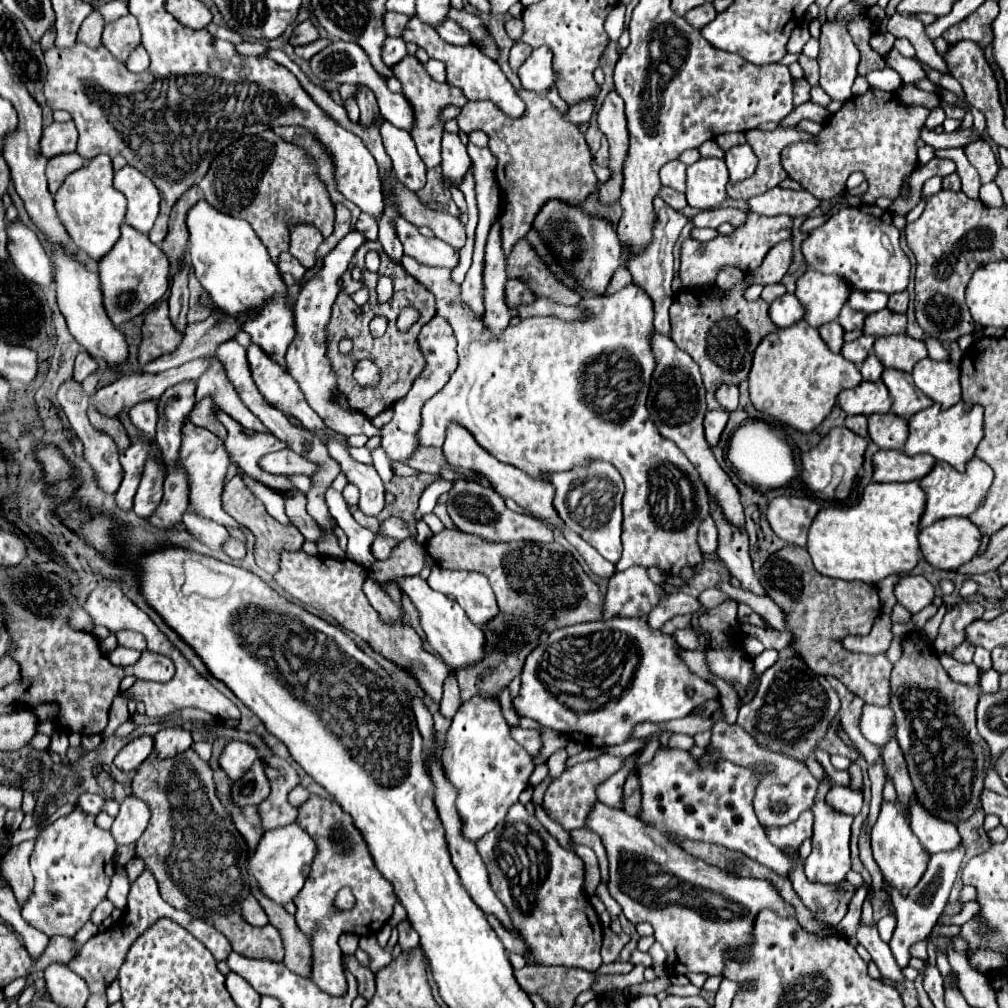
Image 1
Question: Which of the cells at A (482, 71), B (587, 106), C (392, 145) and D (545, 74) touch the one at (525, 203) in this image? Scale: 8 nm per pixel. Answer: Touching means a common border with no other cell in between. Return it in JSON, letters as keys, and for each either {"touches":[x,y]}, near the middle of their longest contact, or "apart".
{"A":{"touches":[501,110]},"B":{"touches":[570,120]},"C":"apart","D":{"touches":[532,91]}}

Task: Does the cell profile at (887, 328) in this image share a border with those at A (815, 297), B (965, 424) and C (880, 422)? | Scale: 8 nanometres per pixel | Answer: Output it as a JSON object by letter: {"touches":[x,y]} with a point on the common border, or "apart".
{"A":"apart","B":"apart","C":"apart"}

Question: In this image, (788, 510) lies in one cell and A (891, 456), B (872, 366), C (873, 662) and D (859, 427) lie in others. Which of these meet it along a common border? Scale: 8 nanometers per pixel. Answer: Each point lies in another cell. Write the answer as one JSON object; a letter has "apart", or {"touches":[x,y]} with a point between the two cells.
{"A":"apart","B":"apart","C":{"touches":[796,545]},"D":"apart"}

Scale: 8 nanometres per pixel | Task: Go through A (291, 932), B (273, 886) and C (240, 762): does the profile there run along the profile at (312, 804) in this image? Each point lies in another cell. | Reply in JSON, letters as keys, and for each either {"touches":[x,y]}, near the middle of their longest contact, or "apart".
{"A":{"touches":[309,943]},"B":{"touches":[312,859]},"C":"apart"}

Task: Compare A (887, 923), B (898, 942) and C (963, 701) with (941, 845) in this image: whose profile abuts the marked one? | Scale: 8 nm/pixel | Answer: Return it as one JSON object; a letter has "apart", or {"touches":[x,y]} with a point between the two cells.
{"A":"apart","B":{"touches":[945,852]},"C":{"touches":[932,813]}}

